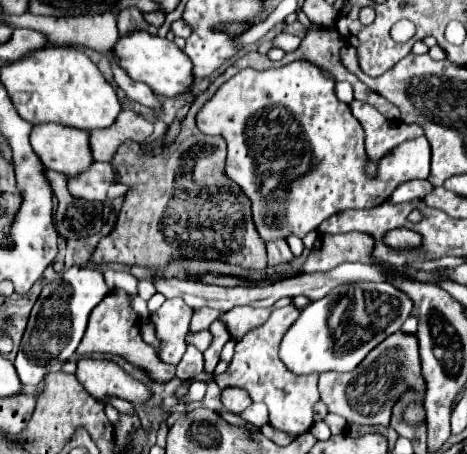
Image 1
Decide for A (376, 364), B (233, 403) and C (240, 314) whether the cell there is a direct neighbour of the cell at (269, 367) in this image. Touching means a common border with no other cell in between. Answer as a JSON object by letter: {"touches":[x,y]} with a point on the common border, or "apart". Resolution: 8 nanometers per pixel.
{"A":{"touches":[317,387]},"B":{"touches":[243,390]},"C":{"touches":[256,326]}}

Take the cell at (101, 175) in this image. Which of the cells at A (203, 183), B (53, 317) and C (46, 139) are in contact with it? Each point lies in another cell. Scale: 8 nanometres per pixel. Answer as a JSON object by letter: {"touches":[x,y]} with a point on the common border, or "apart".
{"A":{"touches":[116,177]},"B":"apart","C":{"touches":[80,172]}}

